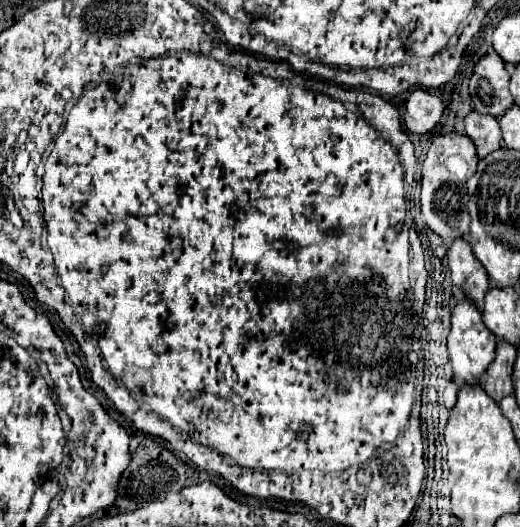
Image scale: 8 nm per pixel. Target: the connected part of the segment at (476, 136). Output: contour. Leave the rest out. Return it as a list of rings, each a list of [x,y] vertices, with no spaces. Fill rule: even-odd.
[[[470,112],[464,124],[466,124],[466,136],[474,140],[476,154],[480,160],[488,156],[488,152],[494,152],[494,148],[502,146],[502,132],[494,116],[482,116],[478,112]]]

